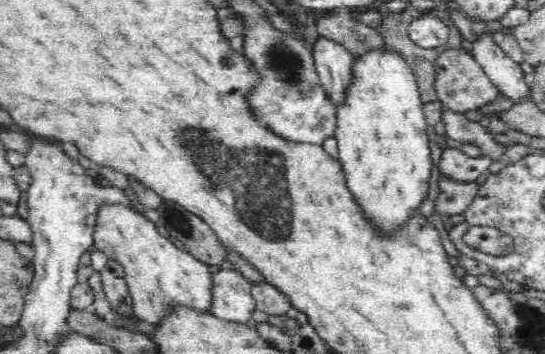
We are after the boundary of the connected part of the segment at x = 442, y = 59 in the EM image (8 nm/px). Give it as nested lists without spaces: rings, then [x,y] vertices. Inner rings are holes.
[[[449,50],[437,58],[437,77],[435,87],[442,105],[449,107],[455,113],[465,113],[474,108],[481,108],[497,97],[497,88],[483,68],[465,50]]]

